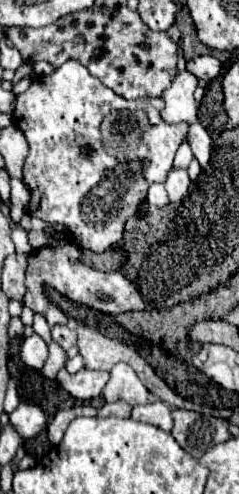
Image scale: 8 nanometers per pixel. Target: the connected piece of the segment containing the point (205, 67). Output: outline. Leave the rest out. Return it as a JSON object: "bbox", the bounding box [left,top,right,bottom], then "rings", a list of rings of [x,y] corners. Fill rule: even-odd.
{"bbox":[187,55,221,81],"rings":[[[199,55],[187,61],[187,71],[193,73],[197,79],[211,81],[213,77],[219,75],[221,71],[221,61],[215,59],[213,55]]]}

